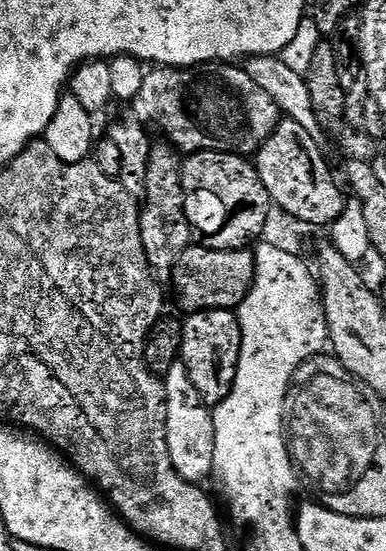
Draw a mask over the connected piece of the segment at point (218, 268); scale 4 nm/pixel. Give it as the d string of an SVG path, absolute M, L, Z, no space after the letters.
M191 245L176 261L172 278L174 295L182 313L195 315L201 311L234 311L254 284L254 252L250 249L213 251L201 245Z

